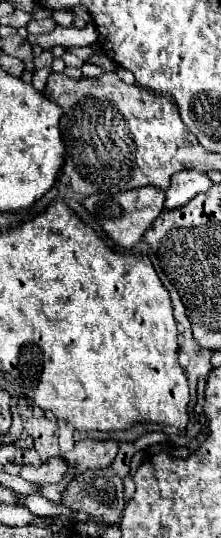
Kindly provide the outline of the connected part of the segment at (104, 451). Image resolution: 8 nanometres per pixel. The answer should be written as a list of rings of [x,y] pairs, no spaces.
[[[81,440],[75,442],[75,448],[63,458],[69,466],[77,466],[77,474],[89,470],[89,468],[105,468],[109,466],[119,452],[117,440]]]

